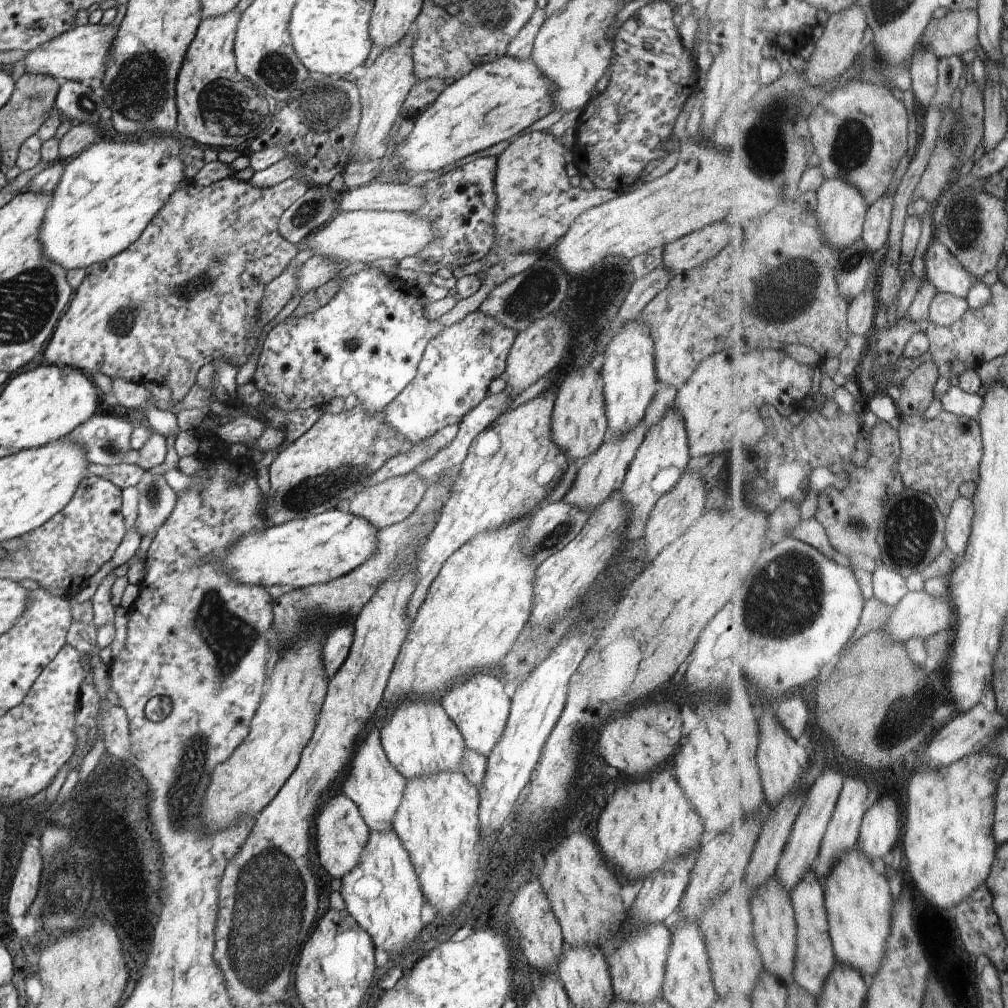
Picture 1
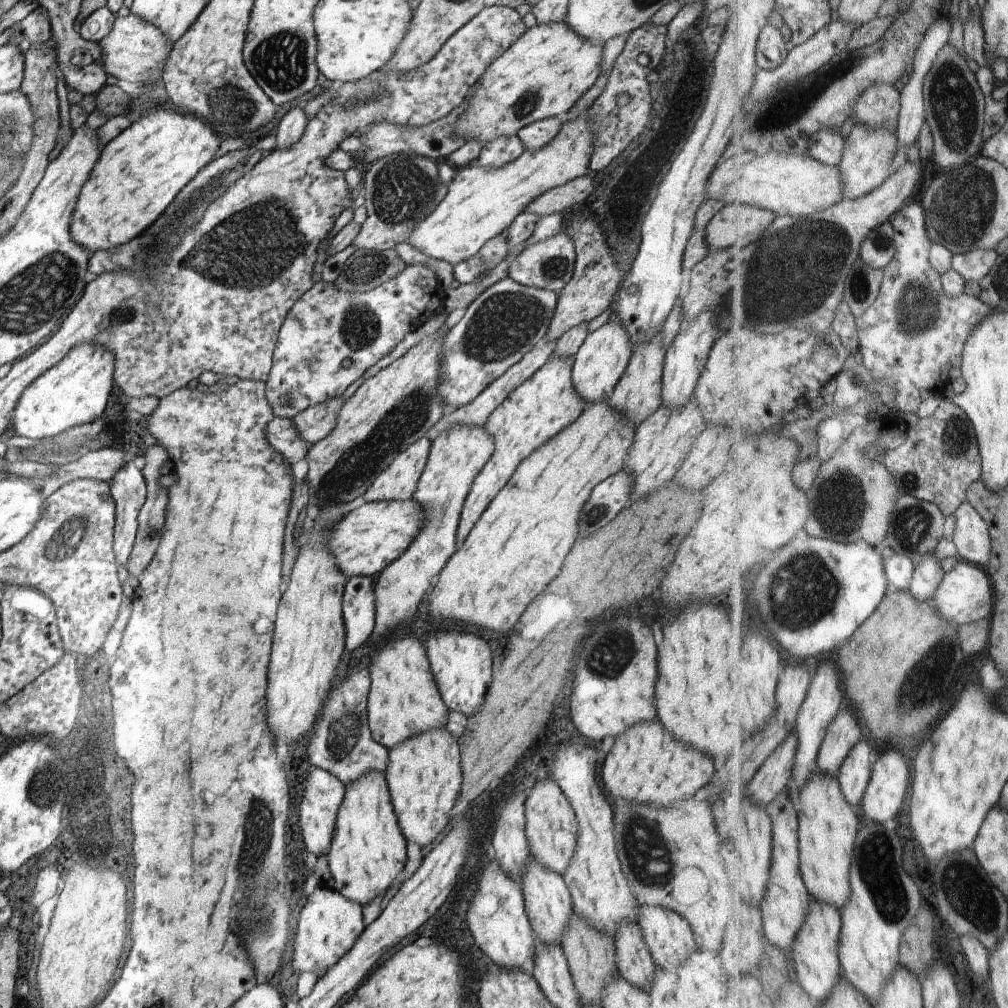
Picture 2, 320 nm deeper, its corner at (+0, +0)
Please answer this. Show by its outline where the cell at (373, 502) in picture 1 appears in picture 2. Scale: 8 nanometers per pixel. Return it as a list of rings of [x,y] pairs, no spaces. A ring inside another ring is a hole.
[[[424,436],[400,452],[374,479],[360,502],[412,499],[430,449],[431,440]]]

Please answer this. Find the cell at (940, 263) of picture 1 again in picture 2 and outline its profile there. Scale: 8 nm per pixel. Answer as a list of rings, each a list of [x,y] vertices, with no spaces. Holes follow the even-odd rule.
[[[974,249],[966,253],[957,253],[955,258],[955,269],[966,276],[967,280],[981,281],[998,264],[998,259],[1003,256],[997,249]]]

